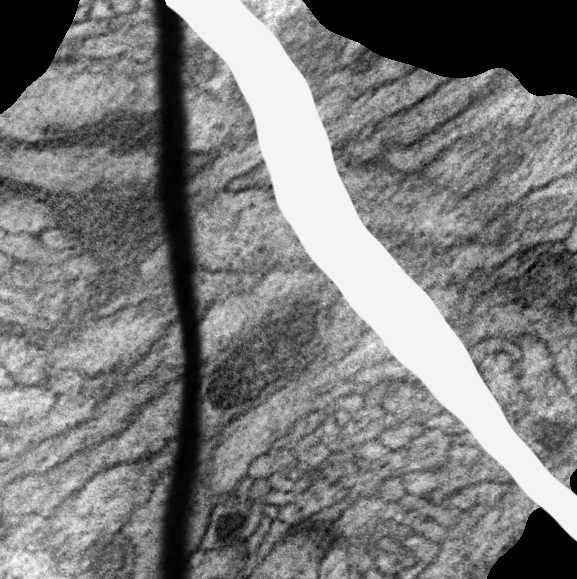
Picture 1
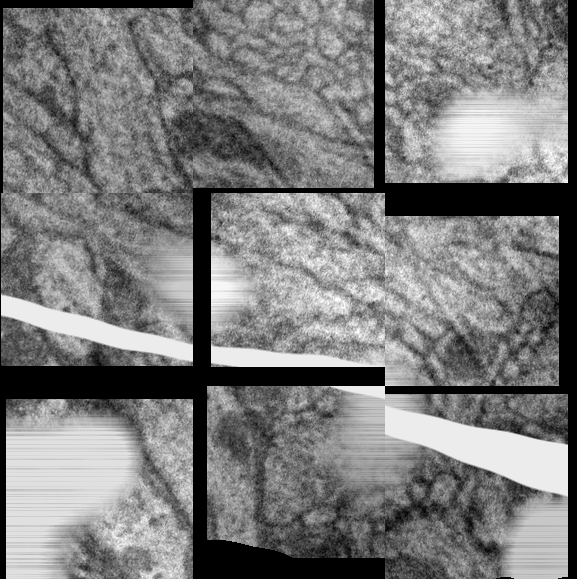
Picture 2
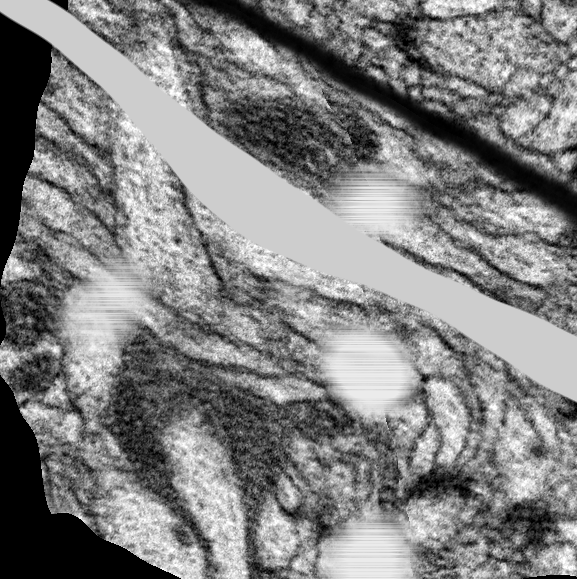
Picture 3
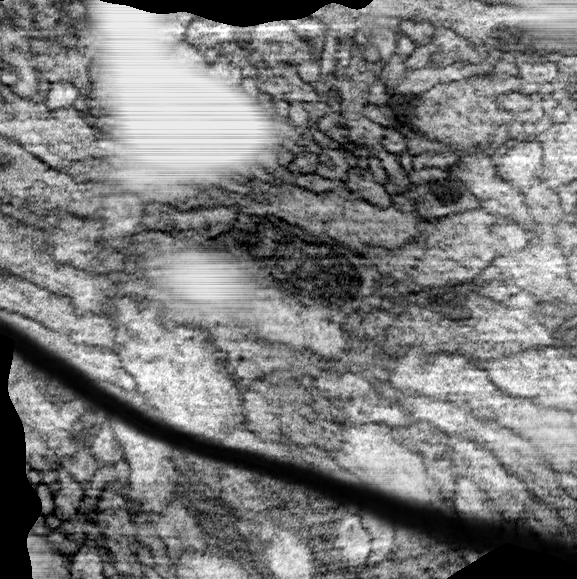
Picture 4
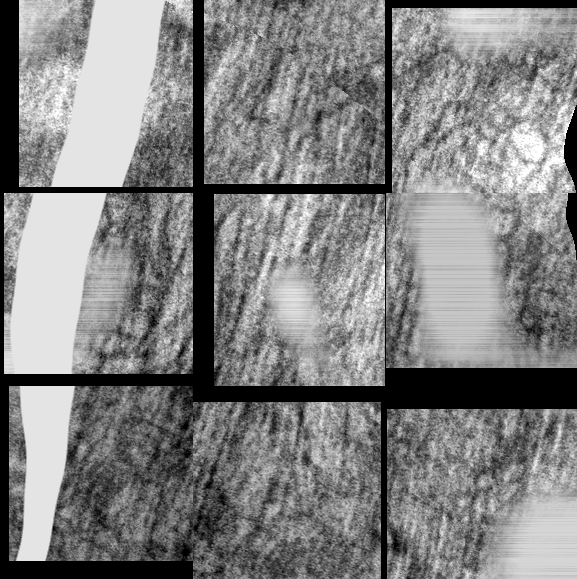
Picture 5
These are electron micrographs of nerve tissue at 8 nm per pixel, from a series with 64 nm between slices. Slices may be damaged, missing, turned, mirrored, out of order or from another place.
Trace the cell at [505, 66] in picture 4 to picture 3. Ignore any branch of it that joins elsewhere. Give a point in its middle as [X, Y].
[530, 4]

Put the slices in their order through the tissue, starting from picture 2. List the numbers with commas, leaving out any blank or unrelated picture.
2, 5, 3, 1, 4

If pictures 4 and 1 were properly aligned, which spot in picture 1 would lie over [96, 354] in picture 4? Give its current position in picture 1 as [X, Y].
[341, 136]

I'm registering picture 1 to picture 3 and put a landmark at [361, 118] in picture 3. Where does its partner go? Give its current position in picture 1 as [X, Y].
[243, 402]

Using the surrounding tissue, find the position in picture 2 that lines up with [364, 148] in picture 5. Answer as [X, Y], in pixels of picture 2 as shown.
[214, 146]

